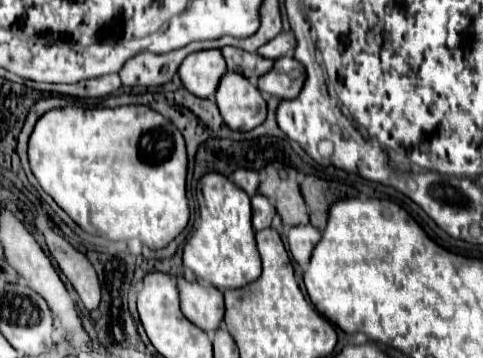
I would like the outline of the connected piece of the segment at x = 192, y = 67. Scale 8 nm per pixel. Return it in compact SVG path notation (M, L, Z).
M203 50L197 54L189 54L183 60L179 76L183 86L191 94L199 98L209 98L215 94L225 70L225 58L221 56L221 50Z

